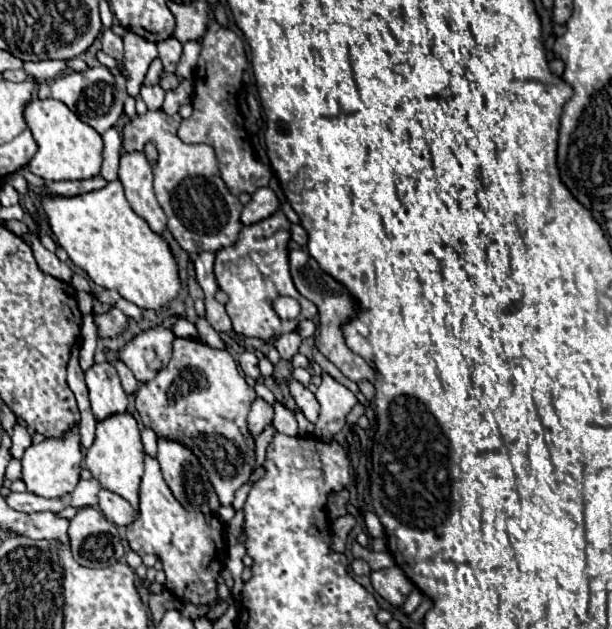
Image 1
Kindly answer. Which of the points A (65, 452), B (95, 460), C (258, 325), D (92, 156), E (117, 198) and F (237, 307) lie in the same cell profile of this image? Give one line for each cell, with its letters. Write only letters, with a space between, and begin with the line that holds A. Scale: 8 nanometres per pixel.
A
B
C F
D
E

